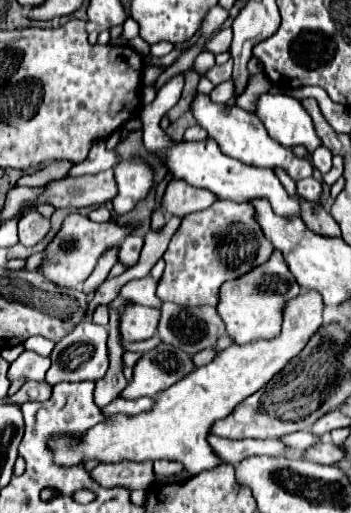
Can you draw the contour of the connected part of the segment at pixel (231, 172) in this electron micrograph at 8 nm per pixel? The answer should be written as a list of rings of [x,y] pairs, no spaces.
[[[182,76],[172,78],[168,84],[164,84],[158,90],[156,100],[143,106],[140,112],[142,140],[148,154],[154,154],[174,180],[182,180],[194,188],[206,188],[206,190],[214,192],[218,198],[226,198],[226,200],[234,200],[234,202],[248,202],[250,198],[264,196],[270,200],[272,208],[280,216],[300,216],[300,208],[298,208],[296,198],[288,198],[284,186],[280,184],[280,180],[276,178],[276,174],[270,168],[246,166],[240,160],[234,160],[234,158],[222,154],[218,144],[212,138],[206,138],[202,142],[186,142],[186,140],[176,142],[160,128],[160,118],[164,116],[164,112],[168,112],[178,102],[180,92],[182,92],[182,84],[184,84]]]

